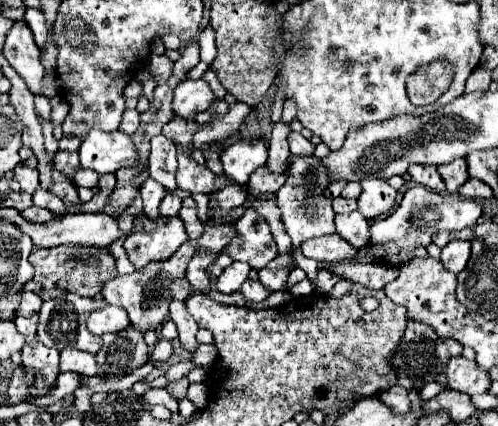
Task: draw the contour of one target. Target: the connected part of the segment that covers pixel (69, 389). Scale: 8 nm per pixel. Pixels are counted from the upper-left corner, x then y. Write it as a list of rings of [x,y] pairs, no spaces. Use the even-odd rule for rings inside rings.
[[[61,373],[58,375],[56,380],[56,387],[54,391],[47,396],[43,397],[28,397],[26,402],[32,403],[39,407],[49,406],[55,402],[60,401],[64,396],[73,394],[74,391],[80,386],[78,383],[74,383],[74,376],[72,373]]]

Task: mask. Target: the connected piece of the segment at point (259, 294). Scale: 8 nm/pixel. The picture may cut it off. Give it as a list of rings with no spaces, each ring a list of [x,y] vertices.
[[[246,280],[238,292],[240,292],[246,300],[252,300],[252,302],[262,302],[262,300],[266,300],[268,294],[270,294],[258,280]]]

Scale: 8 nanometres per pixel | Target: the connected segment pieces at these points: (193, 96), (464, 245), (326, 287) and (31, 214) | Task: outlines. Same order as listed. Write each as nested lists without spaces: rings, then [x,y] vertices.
[[[186,78],[174,90],[174,100],[172,100],[174,118],[184,118],[188,122],[194,122],[196,114],[204,112],[214,98],[216,96],[212,94],[206,80]]]
[[[454,240],[452,244],[448,244],[448,246],[442,248],[442,258],[440,258],[440,262],[444,264],[446,270],[458,274],[460,270],[464,270],[468,258],[470,258],[470,242]]]
[[[318,270],[318,272],[316,272],[316,278],[310,280],[310,282],[312,282],[314,290],[318,290],[320,294],[328,294],[328,292],[332,290],[332,286],[334,286],[338,280],[336,280],[336,276],[332,276],[330,272]]]
[[[30,206],[22,212],[22,216],[30,222],[48,222],[54,218],[54,214],[50,210],[44,210],[44,208],[38,208],[38,206]]]

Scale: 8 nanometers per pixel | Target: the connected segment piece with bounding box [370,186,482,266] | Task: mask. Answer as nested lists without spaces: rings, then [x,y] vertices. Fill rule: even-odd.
[[[412,186],[406,190],[400,206],[394,210],[394,214],[386,218],[376,218],[370,224],[370,244],[372,246],[386,246],[386,244],[396,244],[400,252],[396,254],[386,254],[382,262],[392,264],[392,266],[402,266],[408,262],[412,256],[410,252],[418,246],[428,248],[432,244],[432,236],[438,230],[464,230],[474,226],[482,216],[482,204],[474,200],[466,200],[458,194],[448,194],[448,192],[432,192],[424,186]]]

